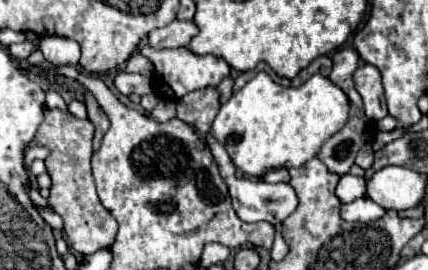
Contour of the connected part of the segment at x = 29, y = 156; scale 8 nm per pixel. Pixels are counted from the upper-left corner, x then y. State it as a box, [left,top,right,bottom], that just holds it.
[24,145,48,165]

